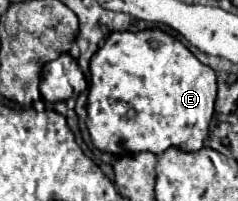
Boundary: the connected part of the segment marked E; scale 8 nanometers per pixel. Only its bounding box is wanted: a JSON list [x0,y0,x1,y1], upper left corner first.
[87,30,215,156]

